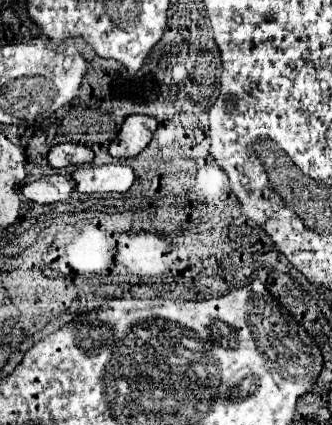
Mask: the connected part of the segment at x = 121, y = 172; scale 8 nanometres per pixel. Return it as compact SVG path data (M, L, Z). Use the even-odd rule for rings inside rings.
M103 164L81 166L73 172L77 190L83 194L95 192L127 192L135 180L133 168L127 164Z

